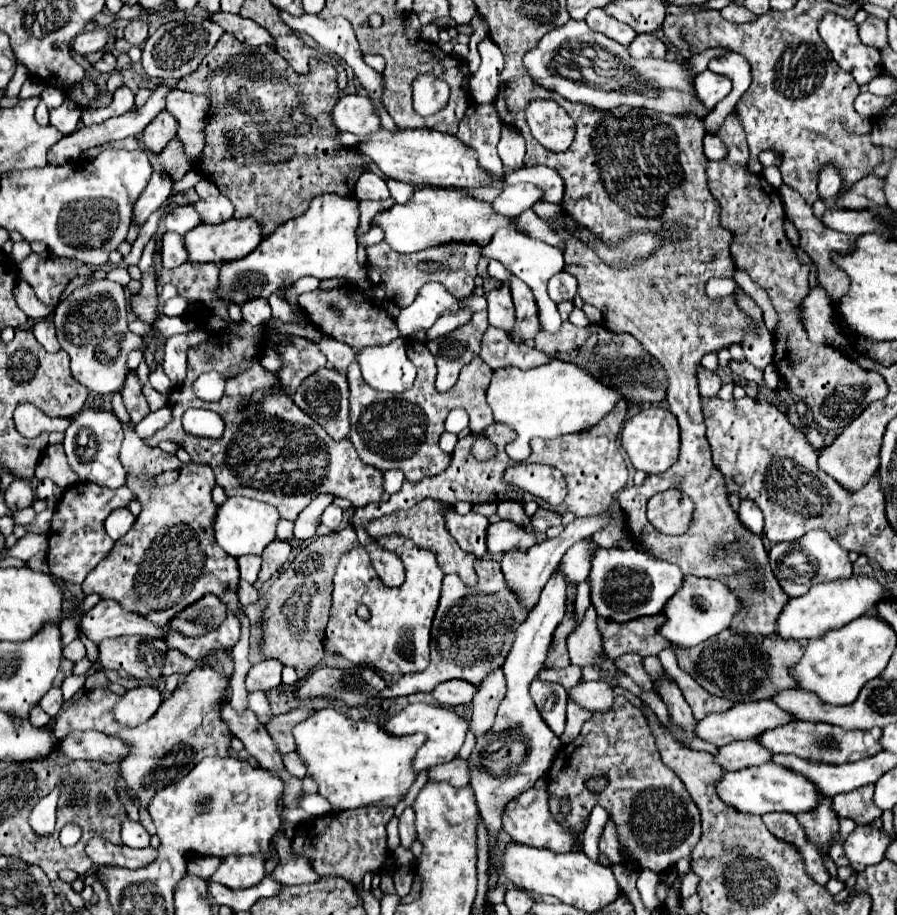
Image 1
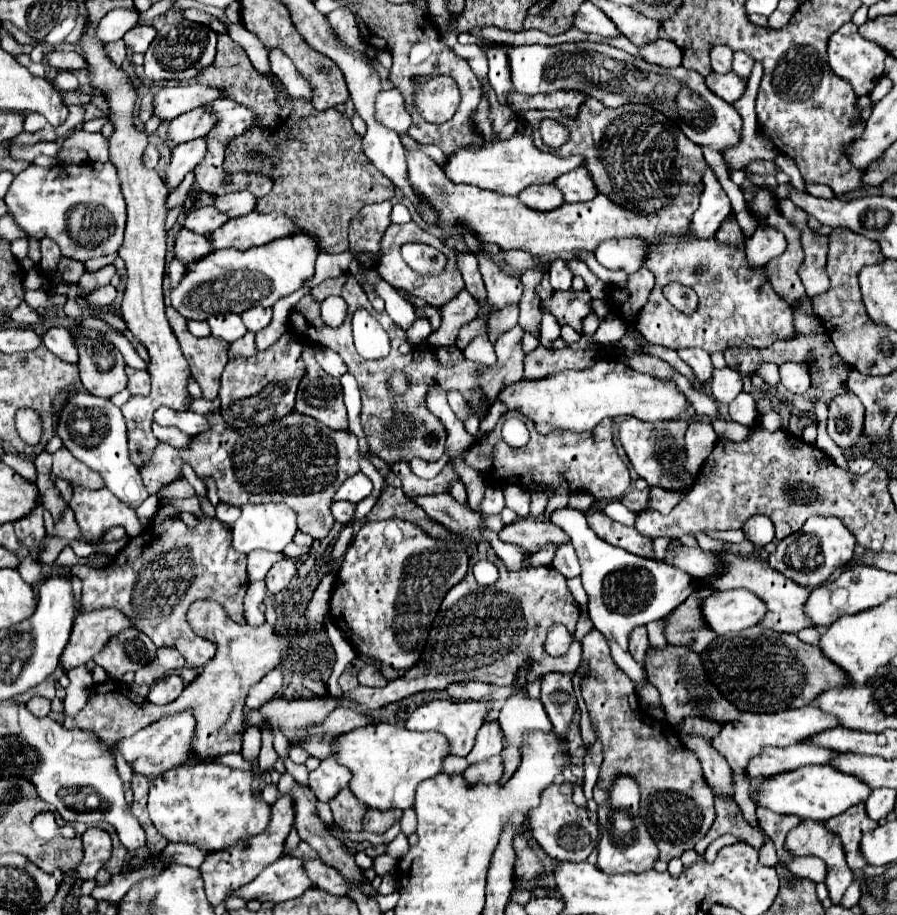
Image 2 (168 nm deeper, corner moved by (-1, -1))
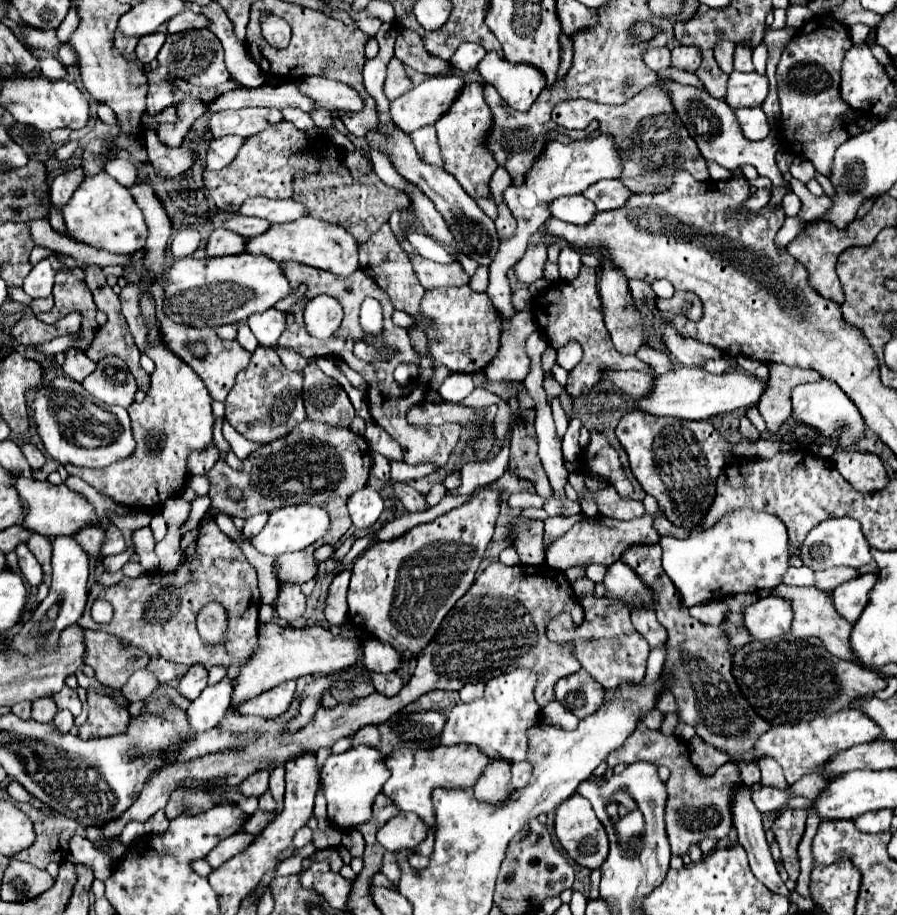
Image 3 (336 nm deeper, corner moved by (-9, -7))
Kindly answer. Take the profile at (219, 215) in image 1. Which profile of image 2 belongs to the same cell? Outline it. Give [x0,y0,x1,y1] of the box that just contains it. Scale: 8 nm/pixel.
[215,191,257,217]

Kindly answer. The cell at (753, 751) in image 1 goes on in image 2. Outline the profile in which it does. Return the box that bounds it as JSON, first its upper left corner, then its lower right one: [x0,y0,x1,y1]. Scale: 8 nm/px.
[747,743,841,779]

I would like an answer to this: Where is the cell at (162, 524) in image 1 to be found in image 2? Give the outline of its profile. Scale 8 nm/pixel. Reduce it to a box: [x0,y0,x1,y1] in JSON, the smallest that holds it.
[71,499,247,667]

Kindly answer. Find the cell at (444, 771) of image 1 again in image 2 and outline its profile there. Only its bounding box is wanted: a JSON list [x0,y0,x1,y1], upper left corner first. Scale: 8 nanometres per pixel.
[463,755,503,783]

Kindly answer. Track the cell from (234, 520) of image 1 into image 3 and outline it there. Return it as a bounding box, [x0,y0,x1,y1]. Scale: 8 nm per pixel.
[251,505,329,557]

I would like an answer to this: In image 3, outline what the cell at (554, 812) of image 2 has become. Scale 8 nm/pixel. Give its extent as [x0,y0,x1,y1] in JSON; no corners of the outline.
[555,795,609,869]

